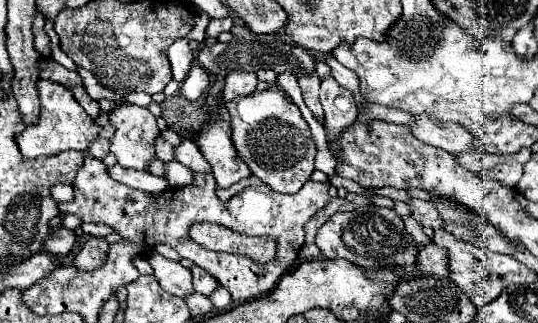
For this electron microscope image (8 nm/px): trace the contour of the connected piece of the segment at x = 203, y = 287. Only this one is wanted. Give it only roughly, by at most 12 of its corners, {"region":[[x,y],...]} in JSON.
{"region":[[194,267],[196,293],[210,297],[220,283],[210,273]]}

